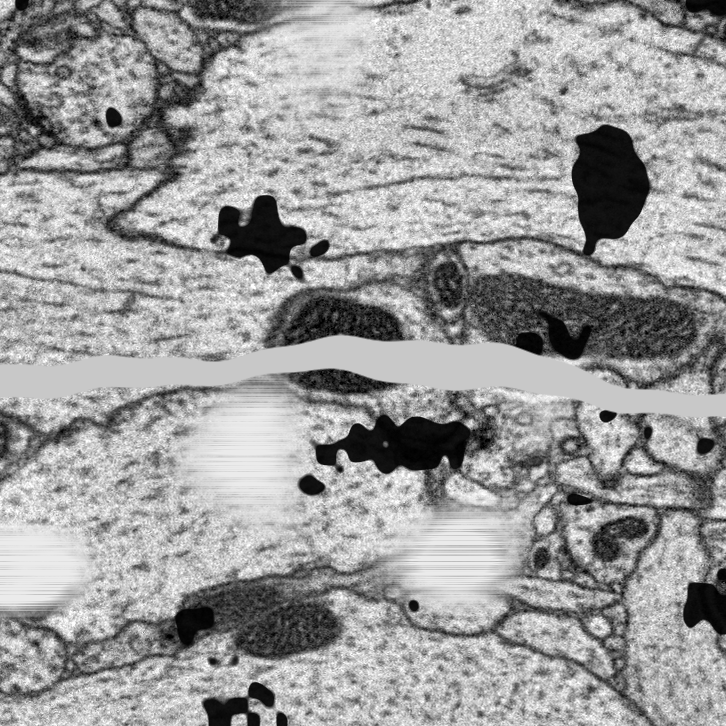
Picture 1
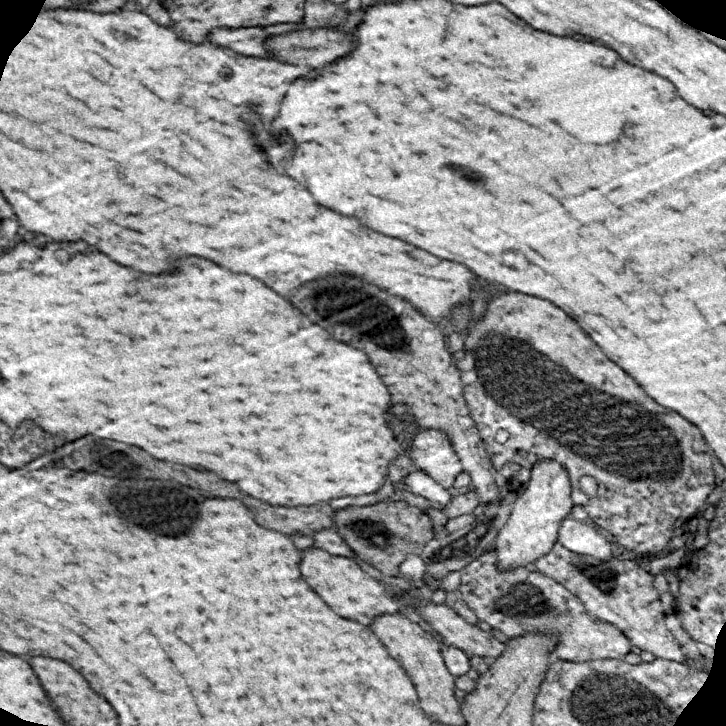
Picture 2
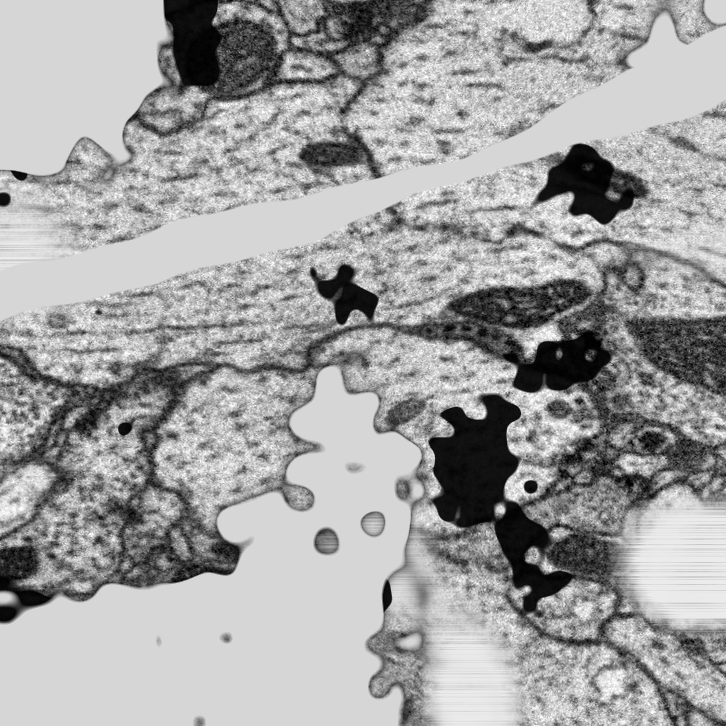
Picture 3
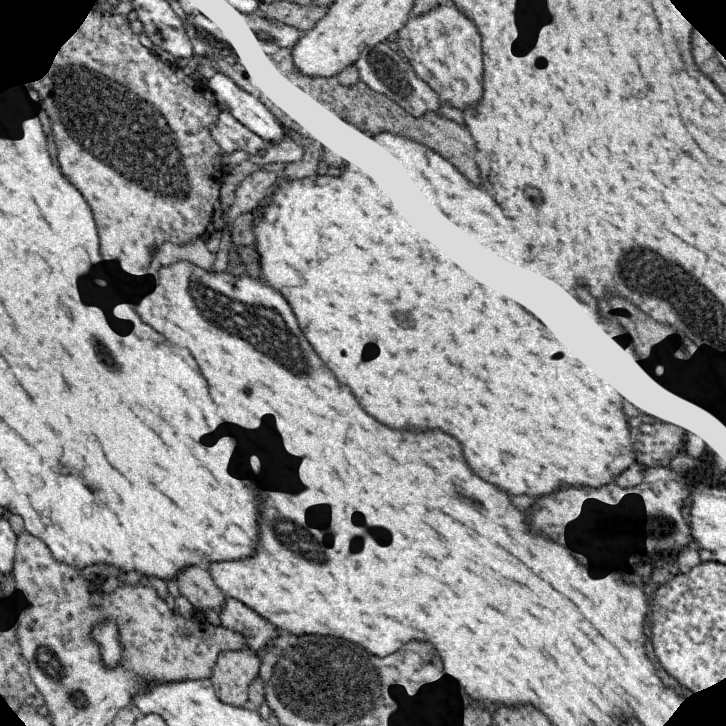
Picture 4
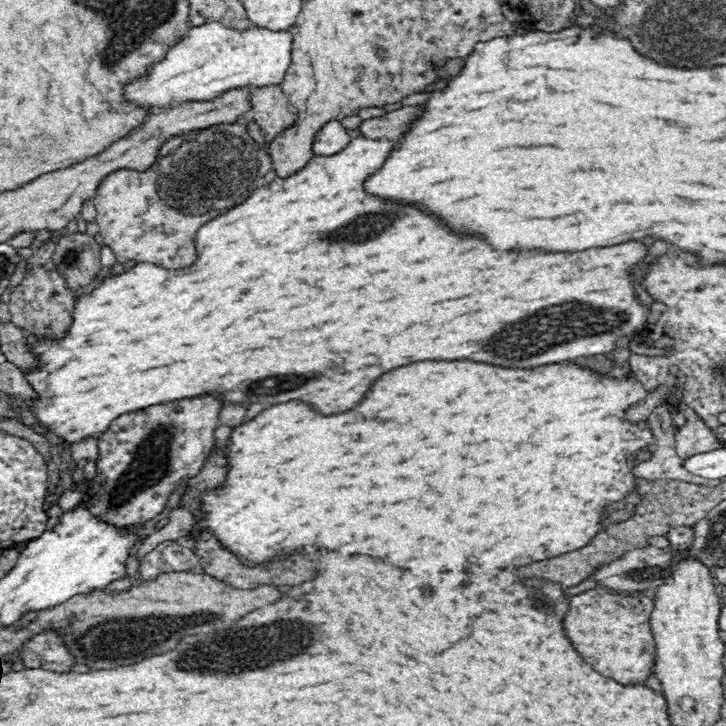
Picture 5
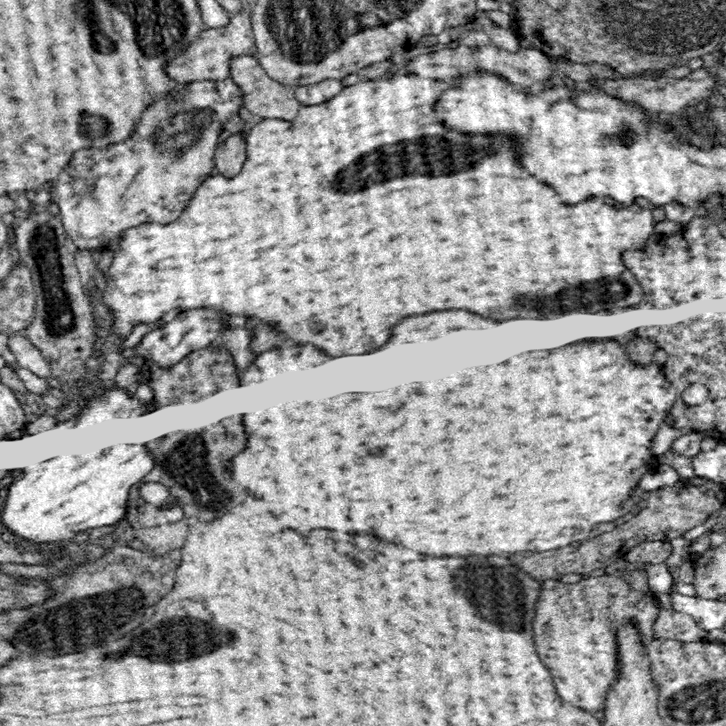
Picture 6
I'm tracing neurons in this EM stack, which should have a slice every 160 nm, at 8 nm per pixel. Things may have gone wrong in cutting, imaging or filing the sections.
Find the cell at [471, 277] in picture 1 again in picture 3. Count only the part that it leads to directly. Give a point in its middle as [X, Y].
[725, 365]

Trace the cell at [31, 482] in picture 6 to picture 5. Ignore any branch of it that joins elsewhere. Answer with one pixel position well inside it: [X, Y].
[77, 554]

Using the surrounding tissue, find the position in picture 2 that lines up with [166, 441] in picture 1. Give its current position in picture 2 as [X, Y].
[148, 293]

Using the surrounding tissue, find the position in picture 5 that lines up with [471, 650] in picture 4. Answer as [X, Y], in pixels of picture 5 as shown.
[128, 289]

